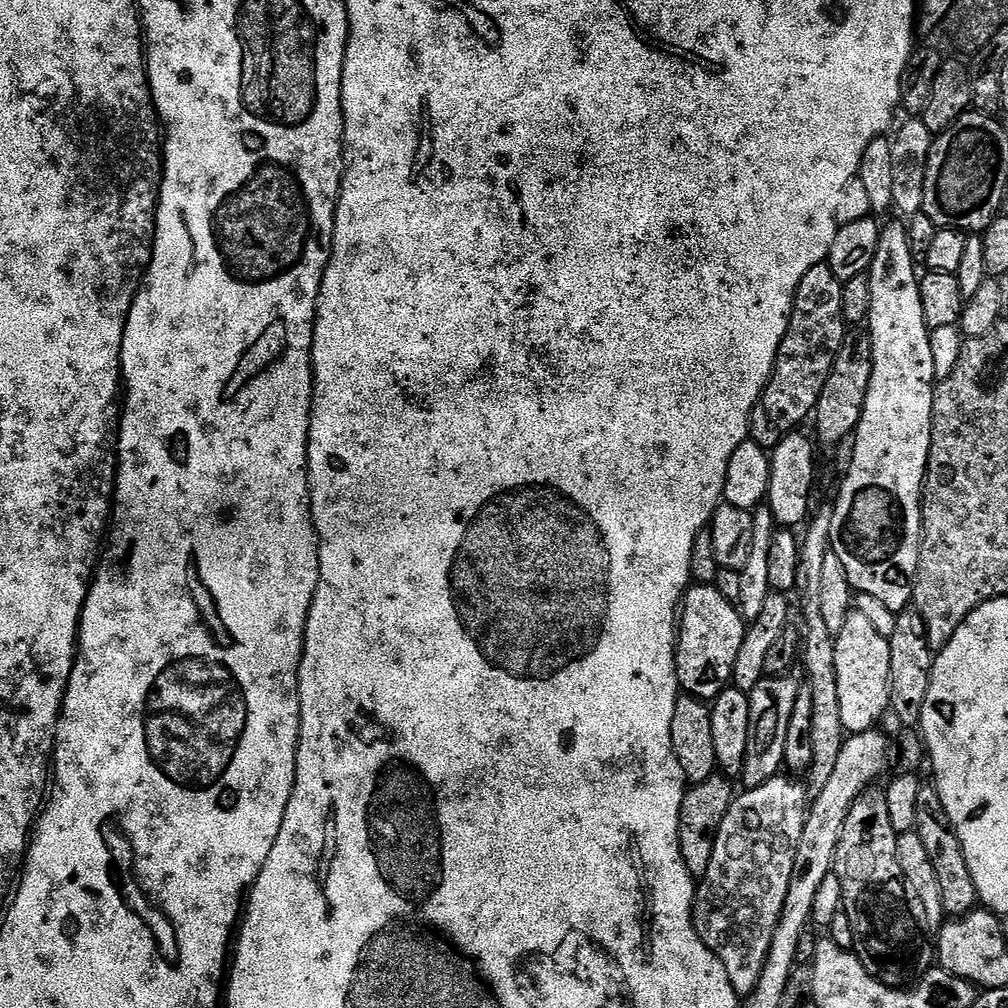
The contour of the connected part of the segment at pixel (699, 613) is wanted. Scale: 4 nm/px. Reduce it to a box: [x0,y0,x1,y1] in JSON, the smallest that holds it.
[676,584,746,702]

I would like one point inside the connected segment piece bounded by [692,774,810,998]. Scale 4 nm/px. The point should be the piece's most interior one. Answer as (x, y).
(738, 902)

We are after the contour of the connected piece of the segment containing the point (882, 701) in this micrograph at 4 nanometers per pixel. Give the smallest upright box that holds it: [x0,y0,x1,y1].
[834,611,890,733]

